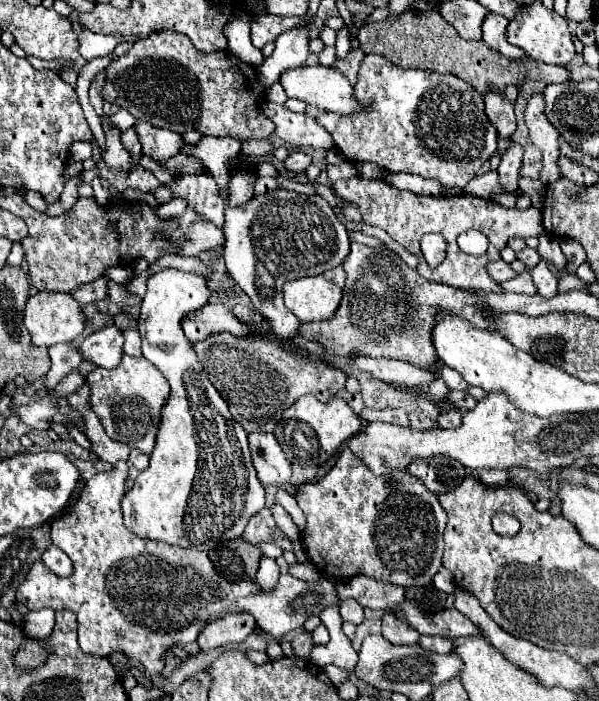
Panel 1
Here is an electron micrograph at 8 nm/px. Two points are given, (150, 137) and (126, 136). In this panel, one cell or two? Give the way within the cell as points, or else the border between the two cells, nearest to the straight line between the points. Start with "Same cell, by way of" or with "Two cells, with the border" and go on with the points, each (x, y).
Two cells, with the border (134, 127), (135, 131), (137, 132), (137, 137), (140, 138), (140, 142), (142, 143), (141, 149), (143, 155)

